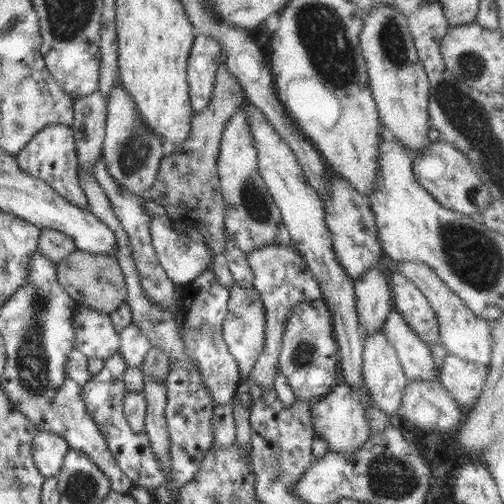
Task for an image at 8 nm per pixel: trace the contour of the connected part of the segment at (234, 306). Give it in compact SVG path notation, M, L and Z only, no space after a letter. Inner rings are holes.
M233 283L229 290L228 312L223 322L222 336L228 346L228 351L236 359L240 367L241 382L250 381L250 371L258 362L258 356L264 350L265 341L265 308L258 291L251 286L242 288Z

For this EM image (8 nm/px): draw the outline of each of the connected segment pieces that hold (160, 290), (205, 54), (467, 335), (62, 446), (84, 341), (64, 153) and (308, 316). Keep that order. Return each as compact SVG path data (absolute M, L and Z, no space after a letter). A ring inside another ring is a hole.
M99 158L96 161L95 167L93 168L93 175L98 181L98 184L104 189L104 192L112 205L114 214L118 217L122 228L128 235L128 244L133 252L132 258L136 265L136 272L138 273L140 284L142 285L146 296L160 308L167 308L176 315L178 311L181 310L181 306L177 305L177 296L175 293L177 285L168 278L168 275L159 263L156 251L152 246L150 221L153 216L148 215L146 209L142 207L142 204L144 204L144 196L136 196L135 194L124 190L108 172L108 167L103 161L103 158Z
M200 35L193 40L187 60L187 81L193 112L202 112L210 102L221 55L220 45L213 38Z
M413 260L397 261L397 272L401 272L408 280L411 280L428 299L430 306L436 313L439 337L447 354L489 366L493 336L488 321L476 316L427 264Z
M39 430L33 438L31 449L35 465L45 478L58 474L66 453L70 450L64 437Z
M78 303L73 316L73 327L76 349L87 358L102 359L105 362L120 347L119 333L107 314Z
M48 125L30 139L28 145L15 156L15 159L24 174L44 180L68 202L81 209L88 209L89 204L85 192L80 186L74 135L75 132L68 125Z
M323 299L306 301L296 304L284 323L284 334L282 335L282 352L279 356L280 371L286 377L288 385L292 389L296 401L309 402L316 396L324 397L339 383L340 361L338 361L338 345L333 335L334 329L331 312Z

